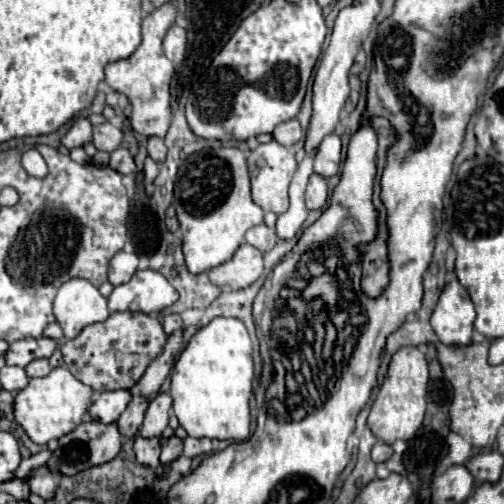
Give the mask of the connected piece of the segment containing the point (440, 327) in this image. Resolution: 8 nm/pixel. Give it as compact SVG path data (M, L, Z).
M457 278L445 284L441 298L433 310L431 326L443 344L471 344L475 308L467 290Z

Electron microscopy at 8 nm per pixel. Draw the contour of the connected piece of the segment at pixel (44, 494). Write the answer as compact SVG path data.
M39 466L39 468L31 470L29 486L31 486L31 492L39 494L43 500L51 500L55 496L57 482L55 482L55 476L45 472L45 466Z

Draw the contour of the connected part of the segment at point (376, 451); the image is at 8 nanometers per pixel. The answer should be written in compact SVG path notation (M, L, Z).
M377 442L373 446L373 450L371 450L371 458L375 462L387 462L391 458L391 454L393 454L393 448L389 444L385 444L385 442Z

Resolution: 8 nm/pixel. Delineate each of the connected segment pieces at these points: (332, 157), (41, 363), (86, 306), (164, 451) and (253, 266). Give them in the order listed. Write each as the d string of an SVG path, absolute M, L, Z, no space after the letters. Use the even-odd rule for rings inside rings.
M329 134L321 140L317 152L313 154L315 172L321 172L321 176L329 178L339 172L341 164L341 138L337 134Z
M41 358L41 360L33 360L31 364L27 364L25 372L27 372L29 378L33 378L33 376L47 376L51 372L51 366L49 366L49 362L45 358Z
M73 278L59 288L53 312L67 340L75 338L85 326L103 322L109 316L107 300L89 280L81 278Z
M177 436L161 440L161 464L173 462L175 458L181 456L181 452L183 452L183 440L179 440Z
M241 244L229 262L209 270L209 280L219 288L229 286L231 290L241 290L251 286L261 274L263 254L251 244Z

